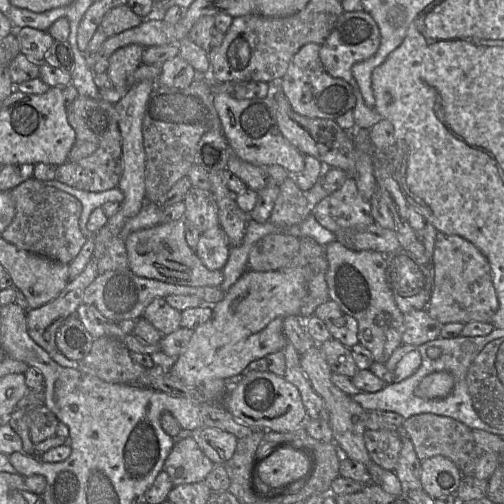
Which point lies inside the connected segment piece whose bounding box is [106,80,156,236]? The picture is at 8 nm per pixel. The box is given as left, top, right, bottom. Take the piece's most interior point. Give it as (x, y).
(131, 107)

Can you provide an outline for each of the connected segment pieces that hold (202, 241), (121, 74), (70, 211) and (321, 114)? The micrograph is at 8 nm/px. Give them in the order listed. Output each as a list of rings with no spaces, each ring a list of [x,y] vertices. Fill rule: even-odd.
[[[218,226],[201,233],[195,253],[209,270],[223,270],[230,248],[224,230]]]
[[[129,44],[119,48],[108,57],[109,66],[106,73],[114,89],[124,90],[128,88],[132,74],[142,64],[145,49],[139,44]]]
[[[34,177],[10,192],[15,204],[15,215],[2,237],[19,249],[69,265],[87,240],[79,225],[82,211],[80,201]]]
[[[308,43],[293,56],[280,87],[294,112],[309,118],[333,119],[351,111],[356,104],[353,88],[343,79],[334,78],[325,70],[320,56],[321,45]]]

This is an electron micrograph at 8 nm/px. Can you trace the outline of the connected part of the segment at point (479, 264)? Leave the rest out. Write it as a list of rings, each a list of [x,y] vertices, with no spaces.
[[[438,231],[432,256],[434,287],[427,312],[442,324],[487,322],[498,310],[499,302],[492,282],[490,264],[483,253],[465,238]]]

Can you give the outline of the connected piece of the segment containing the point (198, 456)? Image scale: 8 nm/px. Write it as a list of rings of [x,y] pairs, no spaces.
[[[192,435],[175,438],[163,470],[174,486],[202,482],[213,469],[213,462],[203,453]]]

